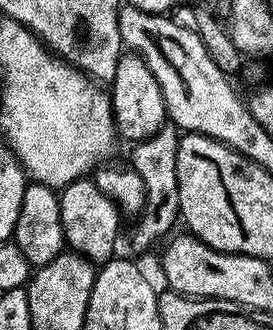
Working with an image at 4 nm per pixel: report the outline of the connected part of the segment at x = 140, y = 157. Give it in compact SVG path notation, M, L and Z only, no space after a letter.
M165 122L154 135L139 141L133 147L136 149L132 152L130 167L140 175L146 186L144 211L135 217L136 225L132 228L132 244L140 252L146 251L155 240L161 239L160 241L163 241L173 231L171 228L180 220L180 203L178 202L178 146L180 138L181 133L176 125Z

